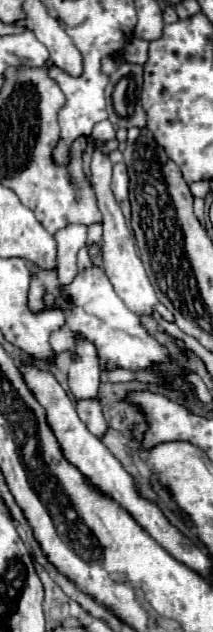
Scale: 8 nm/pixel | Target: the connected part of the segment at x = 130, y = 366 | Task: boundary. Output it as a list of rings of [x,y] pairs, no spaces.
[[[91,266],[91,268],[79,270],[71,284],[59,286],[57,290],[59,290],[59,296],[55,298],[53,306],[65,312],[63,328],[53,332],[51,340],[49,340],[51,348],[57,356],[69,354],[71,358],[77,358],[75,338],[85,338],[97,348],[101,370],[125,368],[125,370],[131,370],[131,372],[159,374],[159,376],[165,378],[165,382],[161,382],[159,386],[175,390],[183,398],[195,396],[195,386],[185,376],[177,376],[171,370],[155,370],[153,368],[153,364],[171,364],[173,358],[169,356],[169,350],[161,342],[157,342],[157,338],[153,338],[145,330],[139,316],[123,304],[123,300],[115,294],[109,278],[107,278],[107,274],[101,266]]]

